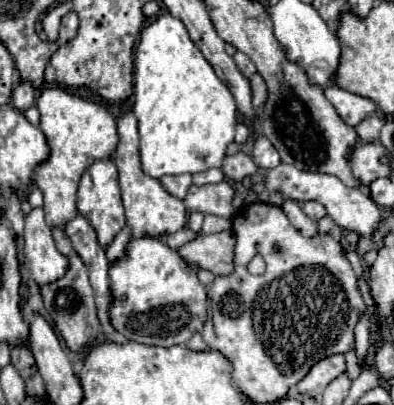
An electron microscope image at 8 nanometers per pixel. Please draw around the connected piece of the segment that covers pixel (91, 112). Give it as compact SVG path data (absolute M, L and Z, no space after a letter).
M49 87L41 93L37 101L37 109L41 113L39 129L45 133L51 155L49 159L37 167L35 185L43 193L45 219L51 229L67 225L77 211L77 187L85 169L97 159L111 159L115 153L115 145L119 143L119 133L115 129L115 121L111 113L97 103L85 101L77 95L69 95L59 87Z

